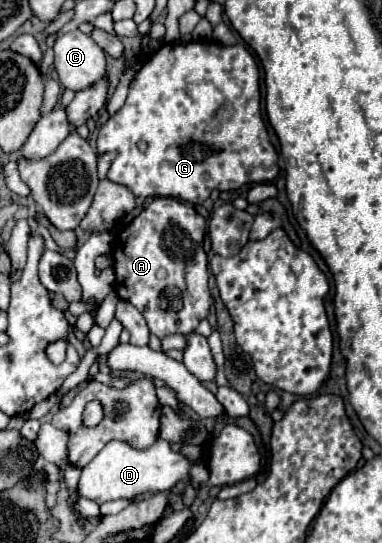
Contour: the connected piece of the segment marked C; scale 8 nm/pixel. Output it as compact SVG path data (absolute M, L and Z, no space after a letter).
M81 30L57 36L53 44L59 82L71 90L83 90L105 74L105 52Z

